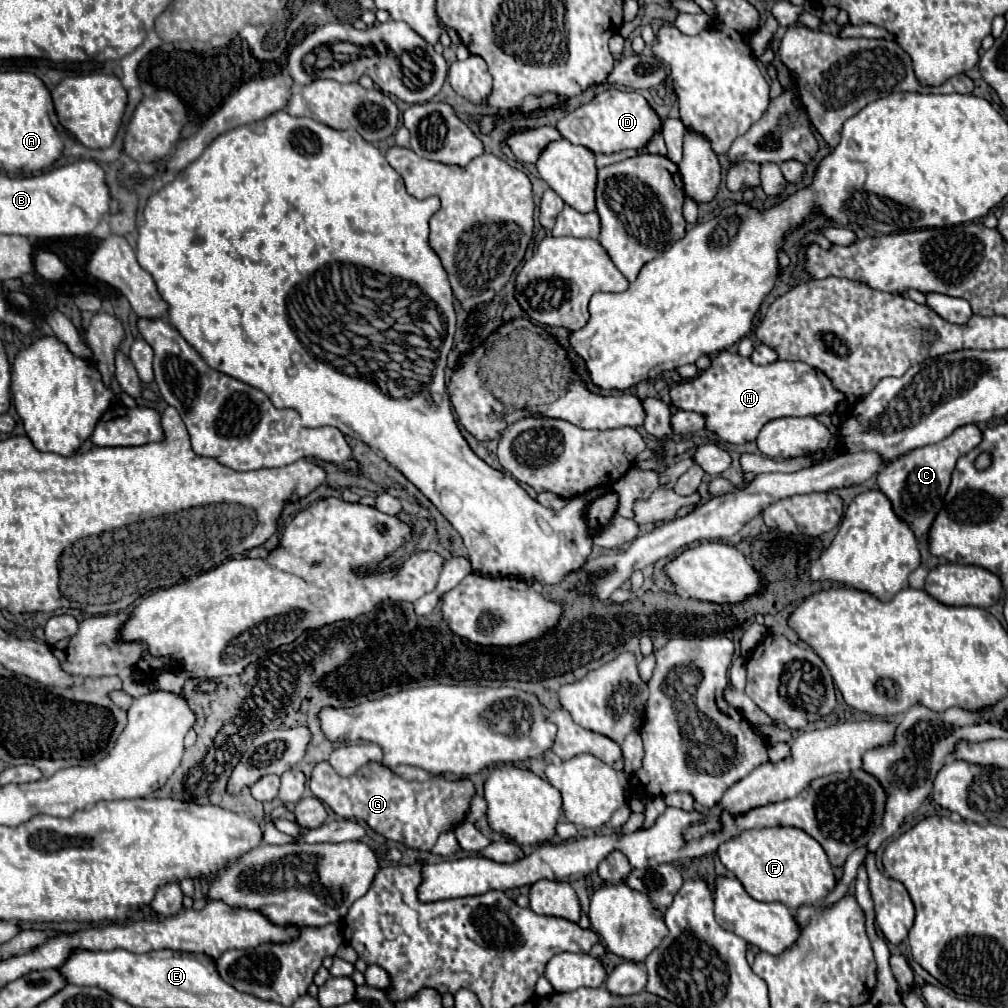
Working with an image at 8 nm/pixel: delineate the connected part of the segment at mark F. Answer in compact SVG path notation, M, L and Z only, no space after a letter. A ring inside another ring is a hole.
M773 826L773 828L761 828L761 830L745 830L737 838L723 842L717 850L719 860L723 866L743 884L747 894L759 902L783 902L791 910L797 910L801 906L813 906L819 904L827 892L835 886L835 872L833 866L821 848L821 844L811 838L807 832L793 828L793 826Z

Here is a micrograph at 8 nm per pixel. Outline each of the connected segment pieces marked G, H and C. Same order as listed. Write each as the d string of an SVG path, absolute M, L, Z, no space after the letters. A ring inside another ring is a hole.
M323 760L311 770L309 788L313 796L327 804L339 818L367 824L383 838L401 842L413 850L431 850L441 832L455 830L465 820L475 796L475 786L469 778L447 780L435 774L425 782L409 782L379 762L369 762L345 778Z
M721 352L713 358L711 366L703 370L695 380L683 382L671 388L671 402L675 408L681 410L695 410L707 416L707 430L715 432L719 438L731 442L731 444L745 444L757 438L759 430L775 418L783 416L819 416L819 414L835 414L837 406L845 400L843 392L837 392L833 388L833 382L817 368L801 362L785 362L777 360L769 366L757 366L749 358L743 358L739 354Z
M967 424L967 426L957 428L951 436L943 438L941 442L935 442L935 444L929 444L923 448L915 448L915 450L907 452L905 456L899 456L897 460L893 460L885 468L881 468L881 472L877 474L877 488L889 498L897 518L901 518L901 520L905 520L905 524L909 524L909 528L913 530L913 534L917 536L917 540L921 544L927 544L929 528L933 526L937 512L941 510L945 492L949 488L951 472L953 472L957 460L961 456L965 456L967 452L971 452L979 442L981 442L981 430L975 424Z

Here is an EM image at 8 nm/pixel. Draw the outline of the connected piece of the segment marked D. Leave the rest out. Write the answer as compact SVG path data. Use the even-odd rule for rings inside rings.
M605 88L593 96L587 104L575 108L565 118L561 118L555 128L573 144L587 146L591 152L611 154L619 150L639 150L647 144L651 134L661 126L659 116L651 110L649 102L635 90L621 88Z

